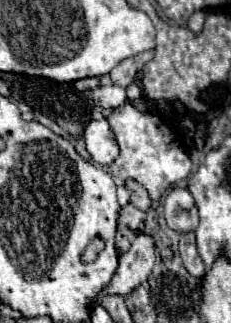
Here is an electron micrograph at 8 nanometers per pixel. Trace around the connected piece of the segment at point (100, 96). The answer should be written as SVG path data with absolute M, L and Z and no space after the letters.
M117 85L97 87L97 89L93 89L93 101L99 107L113 109L113 107L121 107L127 101L127 95L125 95L125 89L117 87Z

